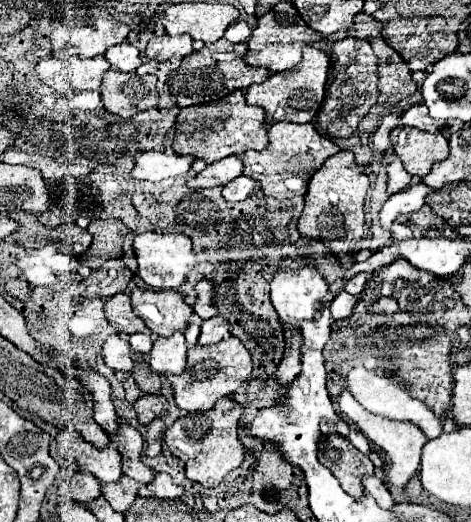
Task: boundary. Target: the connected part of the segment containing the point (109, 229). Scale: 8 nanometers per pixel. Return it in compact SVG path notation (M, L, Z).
M92 220L86 228L92 234L90 248L78 256L78 260L88 268L100 268L106 260L122 256L122 240L128 228L122 220Z

